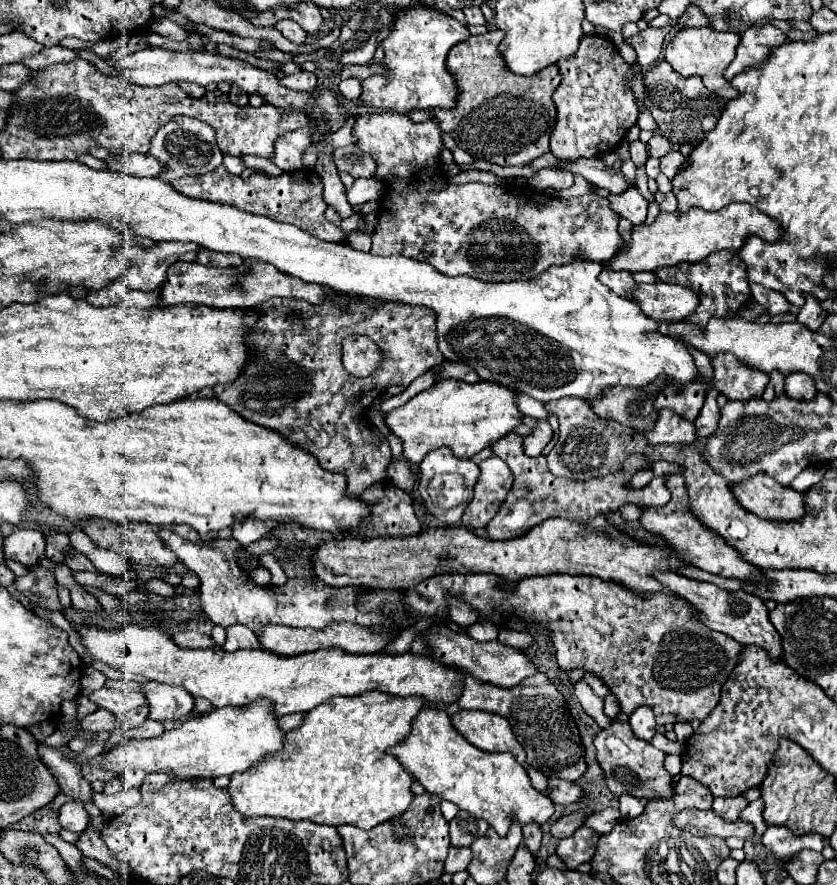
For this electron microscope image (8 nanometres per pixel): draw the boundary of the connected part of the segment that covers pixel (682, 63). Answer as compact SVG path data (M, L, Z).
M712 27L680 29L680 31L672 37L670 45L666 47L664 57L666 57L666 61L672 65L672 69L674 69L676 73L680 73L682 77L692 77L692 75L702 77L704 85L706 85L712 93L716 93L716 95L724 97L726 101L730 101L730 99L736 99L740 93L738 93L738 89L734 89L734 87L730 85L730 81L724 79L724 71L726 71L726 67L732 63L732 59L734 59L734 55L736 55L738 43L740 43L740 35L738 35L738 33L718 33L718 31L714 31Z

